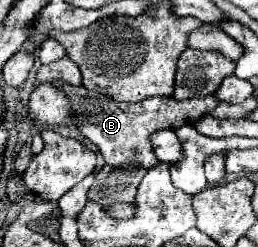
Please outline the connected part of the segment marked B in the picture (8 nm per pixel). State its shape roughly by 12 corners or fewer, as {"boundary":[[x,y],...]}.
{"boundary":[[52,80],[106,164],[88,200],[134,202],[150,136],[212,114],[214,94],[118,102]]}

